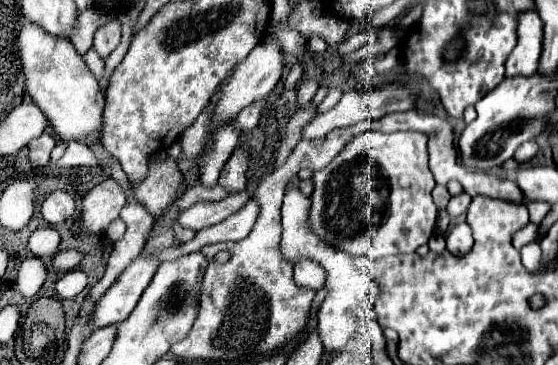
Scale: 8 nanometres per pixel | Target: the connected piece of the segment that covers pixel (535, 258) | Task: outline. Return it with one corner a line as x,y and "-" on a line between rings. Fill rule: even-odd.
532,242
532,244
524,246
520,252
522,252
522,264
526,266
528,272
532,272
540,266
540,244

